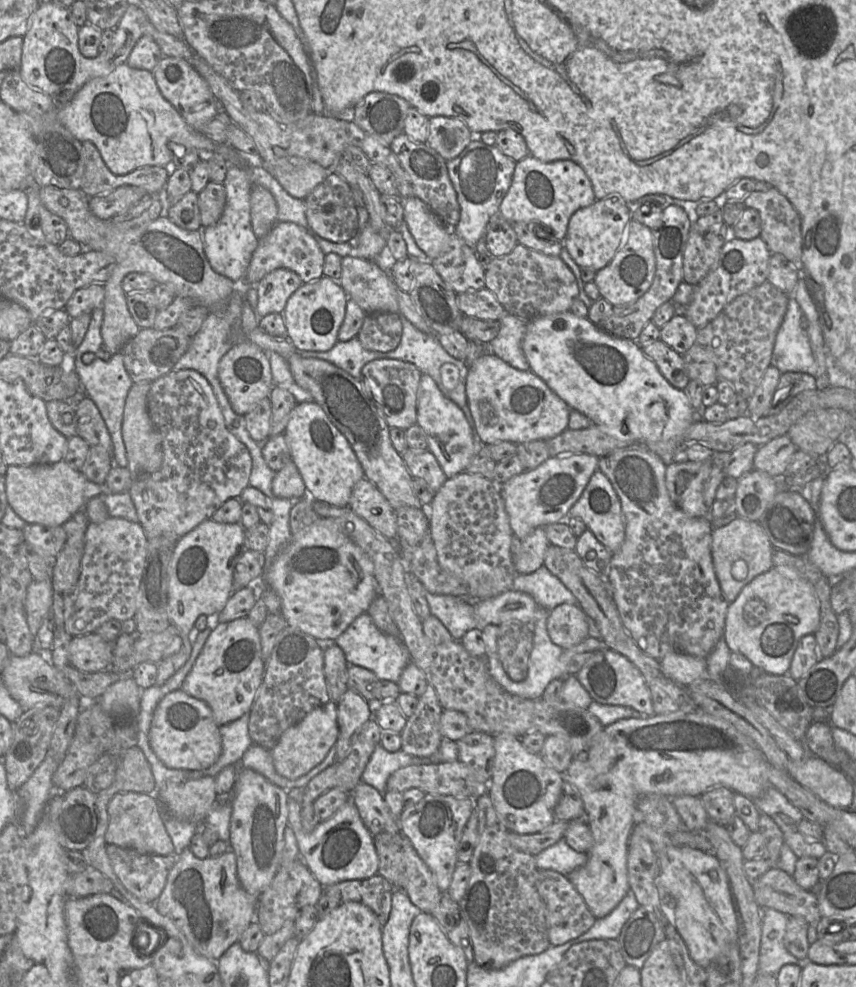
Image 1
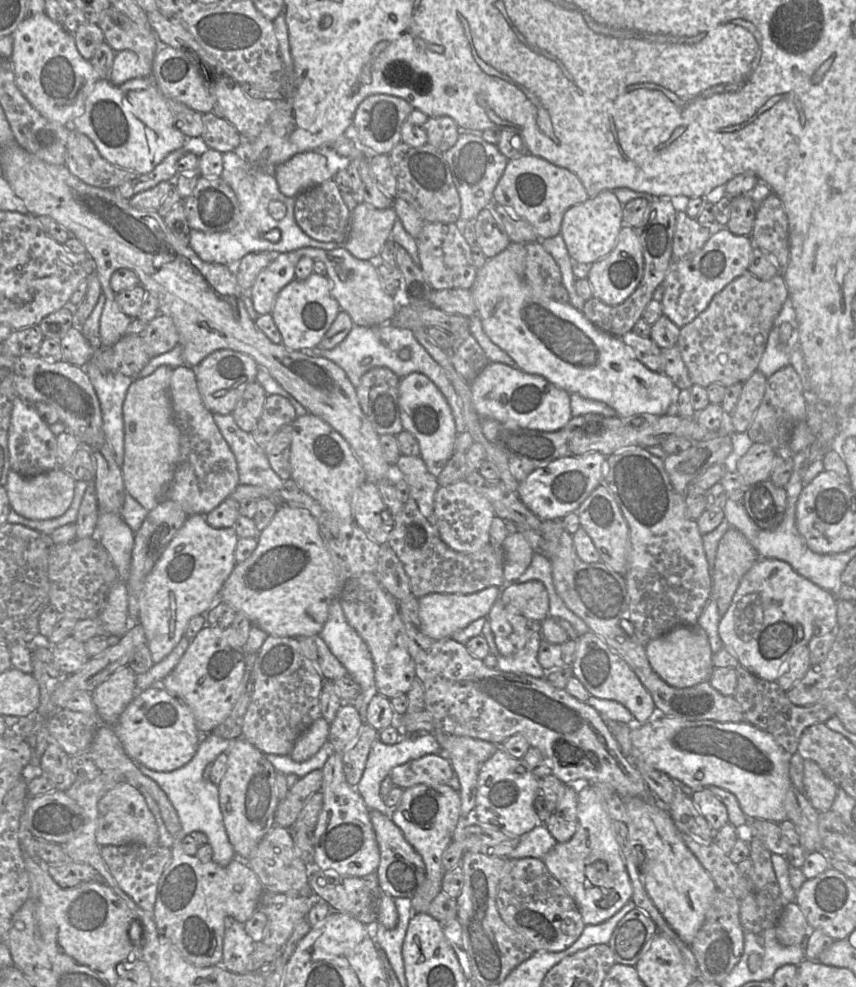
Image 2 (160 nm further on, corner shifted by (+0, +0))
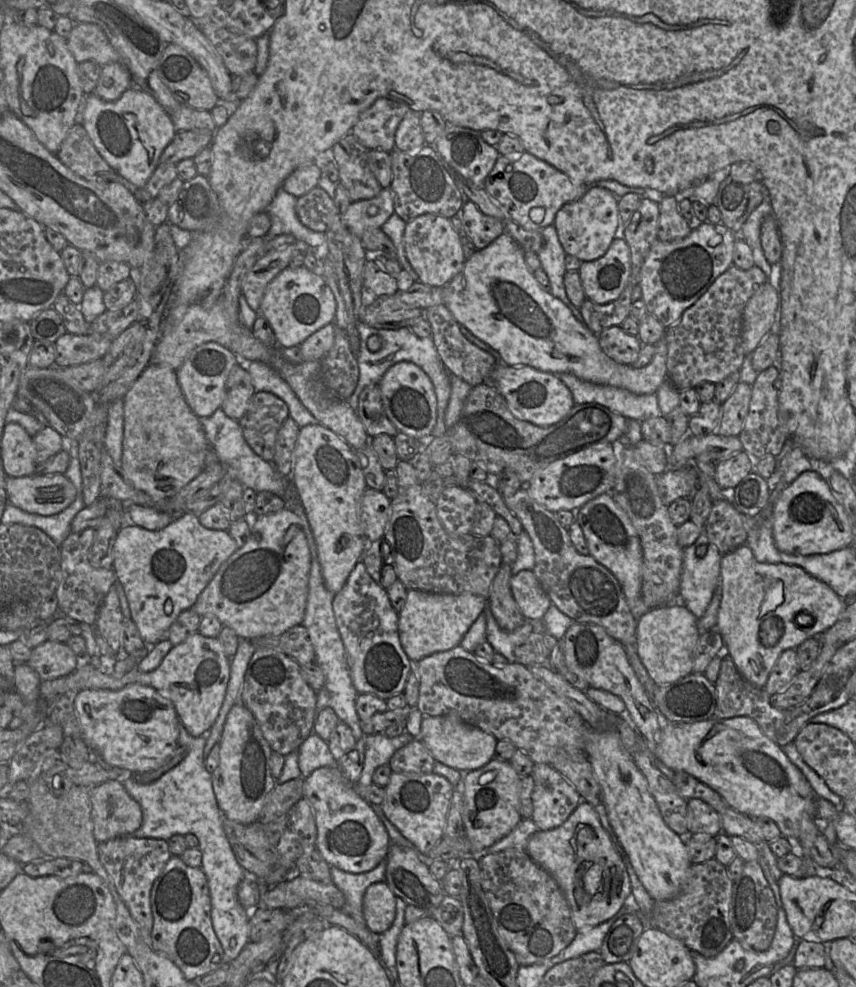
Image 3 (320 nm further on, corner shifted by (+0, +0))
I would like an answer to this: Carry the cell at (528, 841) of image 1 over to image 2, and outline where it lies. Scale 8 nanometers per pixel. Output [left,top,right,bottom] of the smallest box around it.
[453,817,519,857]

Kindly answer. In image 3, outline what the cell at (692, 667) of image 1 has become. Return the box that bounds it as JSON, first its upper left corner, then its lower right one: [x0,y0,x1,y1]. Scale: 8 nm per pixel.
[637,605,700,685]

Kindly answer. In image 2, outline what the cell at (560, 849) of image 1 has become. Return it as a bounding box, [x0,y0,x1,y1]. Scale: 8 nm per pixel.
[509,823,556,859]

